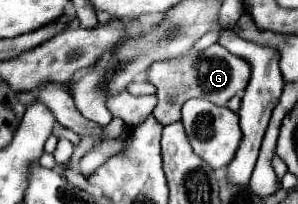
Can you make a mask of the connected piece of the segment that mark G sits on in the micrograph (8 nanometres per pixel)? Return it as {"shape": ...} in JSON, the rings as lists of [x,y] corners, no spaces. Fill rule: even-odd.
{"shape":[[[219,44],[209,46],[201,54],[189,54],[175,62],[155,62],[155,66],[151,66],[151,70],[147,72],[147,80],[155,84],[159,100],[153,110],[153,116],[163,126],[177,122],[181,120],[181,106],[189,98],[207,98],[217,106],[223,106],[229,102],[229,98],[233,98],[239,90],[247,86],[249,76],[251,76],[249,64],[233,56],[229,50],[225,50]]]}

